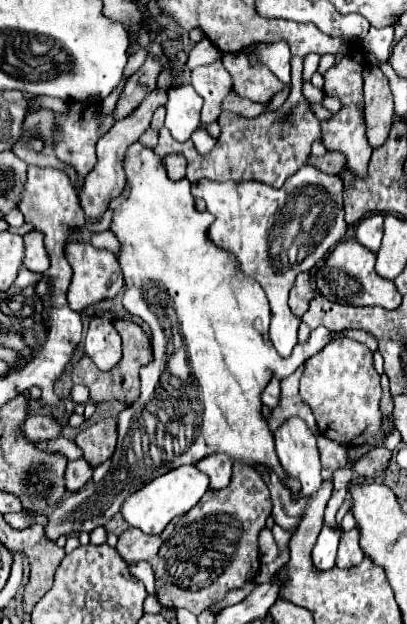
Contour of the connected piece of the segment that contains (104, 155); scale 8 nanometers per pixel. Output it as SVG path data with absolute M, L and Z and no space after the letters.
M156 87L152 93L148 93L148 97L144 97L144 101L128 117L116 121L114 127L106 135L100 137L100 141L98 141L98 163L92 169L92 173L88 173L88 177L84 179L82 189L78 191L82 209L86 211L90 221L98 219L106 211L110 199L116 199L122 193L122 189L124 189L124 167L122 167L124 153L126 153L128 145L138 141L138 137L146 131L146 127L150 125L152 113L156 111L156 107L160 107L164 103L166 103L166 89L158 89Z

